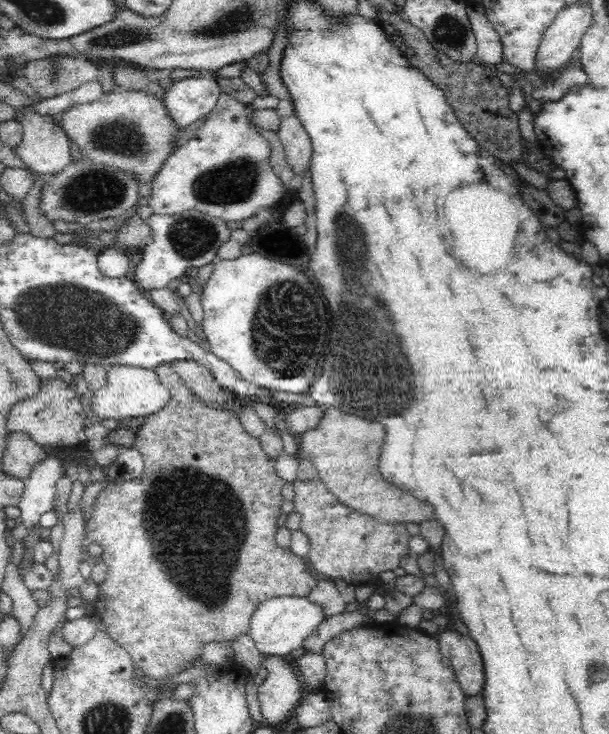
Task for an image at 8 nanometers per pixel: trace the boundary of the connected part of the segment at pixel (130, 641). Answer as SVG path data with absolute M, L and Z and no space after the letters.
M158 366L155 374L159 376L160 383L165 384L171 391L171 400L167 406L160 408L154 414L145 418L140 426L133 448L143 456L144 470L140 478L121 483L110 482L103 489L94 502L94 510L90 516L86 516L86 538L81 542L82 550L86 552L88 544L96 542L103 550L103 562L108 567L109 573L106 580L99 585L99 594L94 605L95 614L104 621L108 637L132 657L132 663L142 670L143 674L156 680L165 680L181 671L179 664L184 659L198 658L202 654L203 645L216 642L231 642L240 634L249 634L249 618L256 607L269 598L284 595L308 596L308 593L317 585L313 575L308 573L304 565L304 557L295 556L289 548L280 547L274 539L276 530L282 523L283 516L280 507L283 504L281 495L286 481L278 476L275 469L275 460L264 453L258 438L252 438L242 428L241 423L234 412L222 408L208 408L208 403L203 402L199 396L193 394L183 383L183 379L169 366Z

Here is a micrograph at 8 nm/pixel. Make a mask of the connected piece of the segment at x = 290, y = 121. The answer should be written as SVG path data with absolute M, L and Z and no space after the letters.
M292 113L280 117L277 133L284 147L285 160L292 167L295 176L300 177L309 168L313 154L312 143L304 125Z

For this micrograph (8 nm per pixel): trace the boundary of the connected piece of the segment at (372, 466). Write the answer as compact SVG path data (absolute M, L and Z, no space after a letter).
M300 406L300 408L294 409L283 417L288 429L294 435L300 435L297 440L299 455L302 455L304 459L308 459L316 467L319 479L326 485L326 489L336 496L339 503L358 511L360 514L372 516L378 522L386 524L409 522L420 524L434 519L432 506L428 506L426 502L420 502L414 496L398 490L396 486L390 486L380 476L380 472L378 472L378 456L380 456L380 446L384 442L384 426L382 424L356 418L356 416L346 414L334 407L323 408L320 406Z

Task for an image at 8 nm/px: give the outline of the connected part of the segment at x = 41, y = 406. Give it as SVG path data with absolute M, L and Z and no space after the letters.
M61 377L41 379L43 390L35 396L21 399L12 406L7 418L7 433L28 434L40 446L76 445L81 441L87 415L80 398Z

